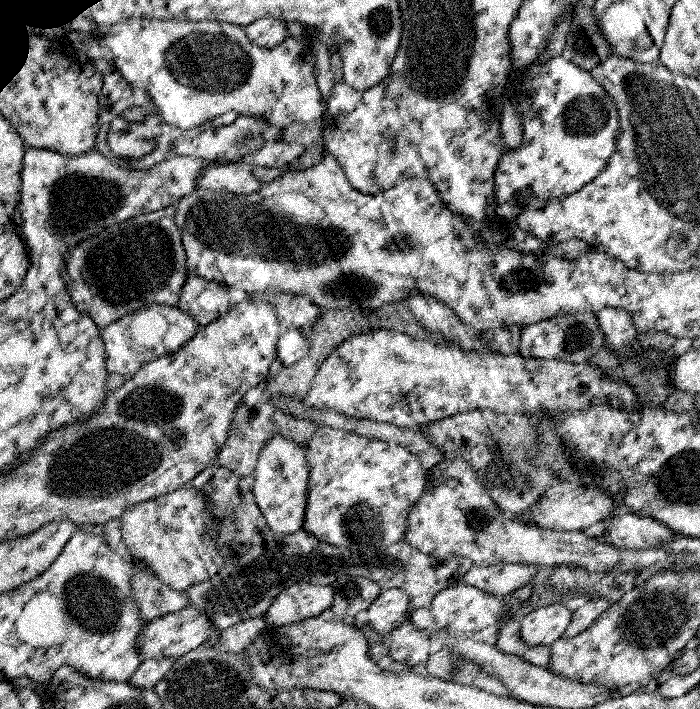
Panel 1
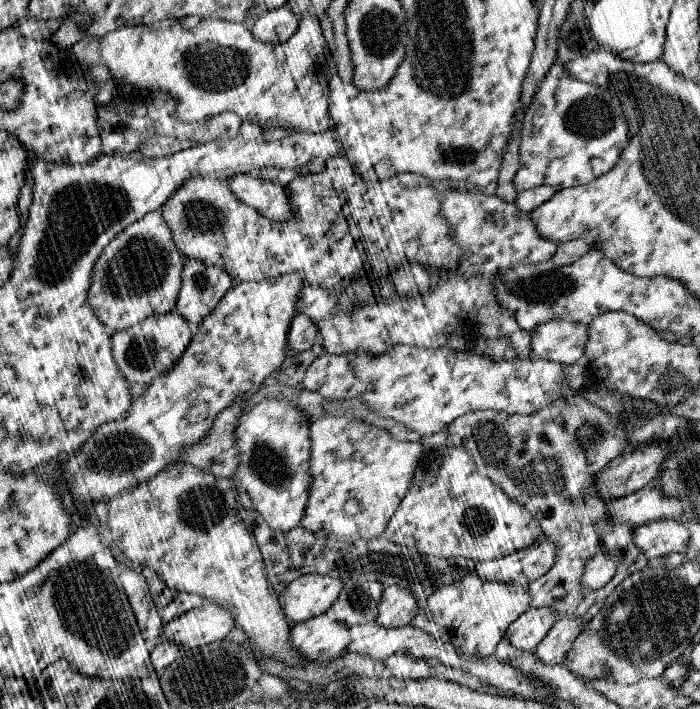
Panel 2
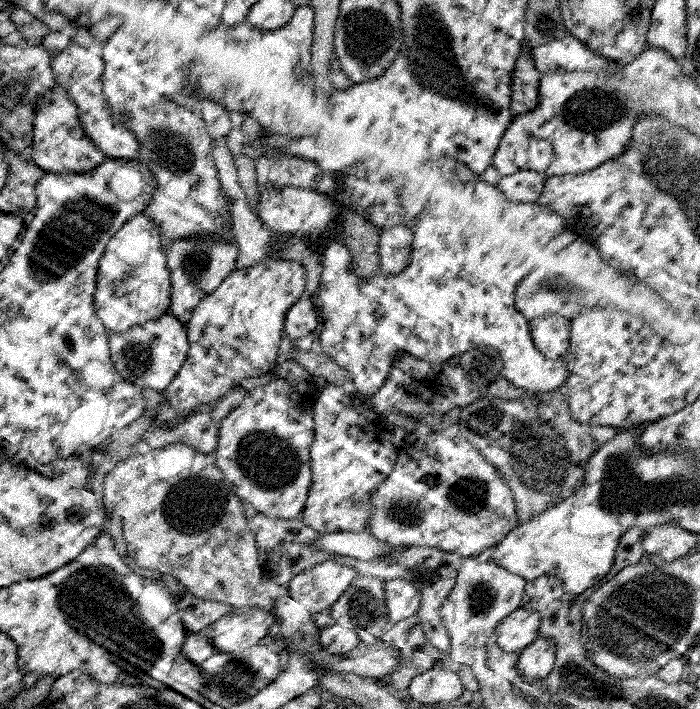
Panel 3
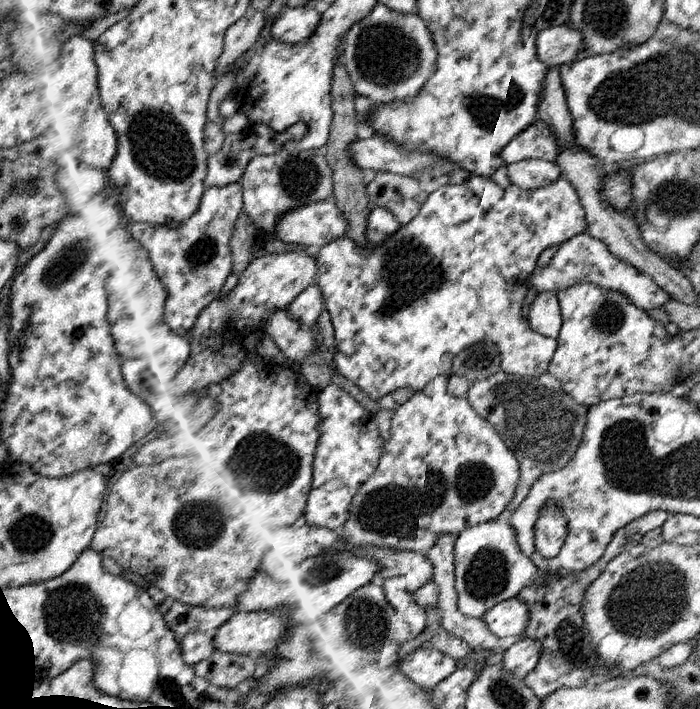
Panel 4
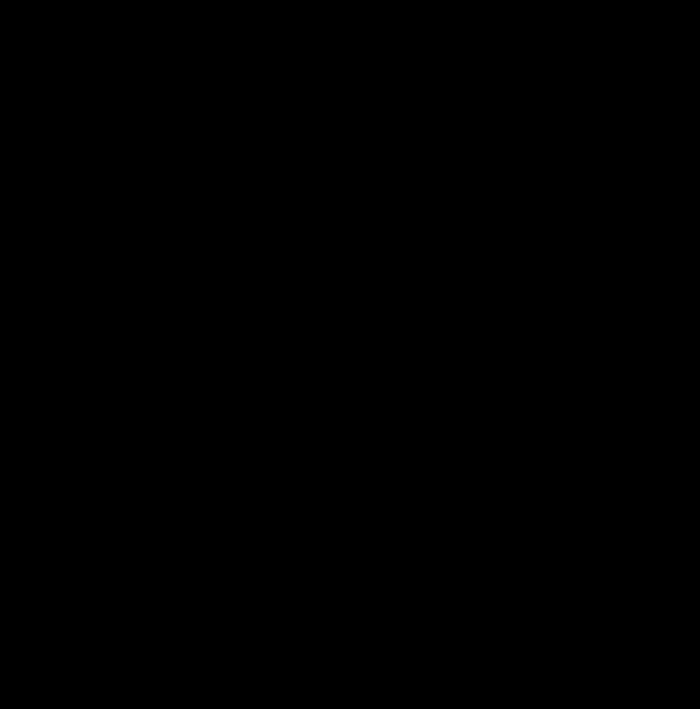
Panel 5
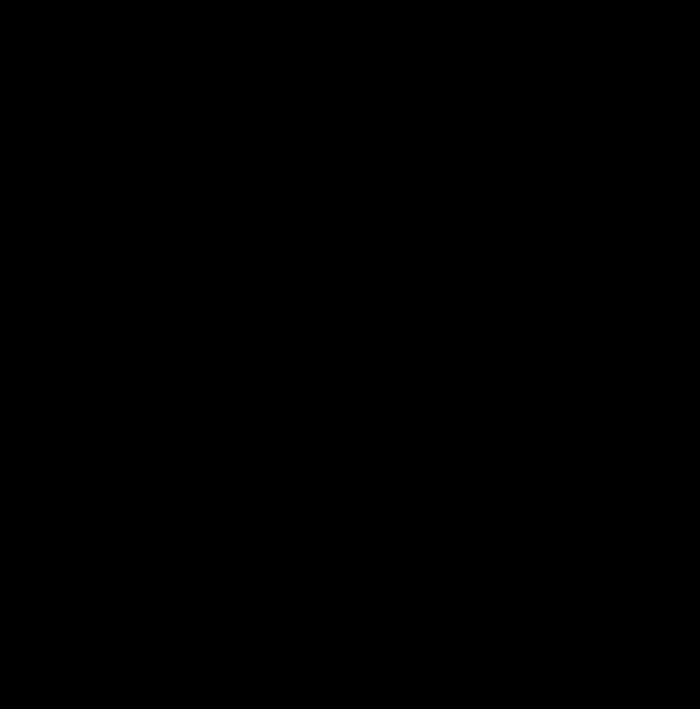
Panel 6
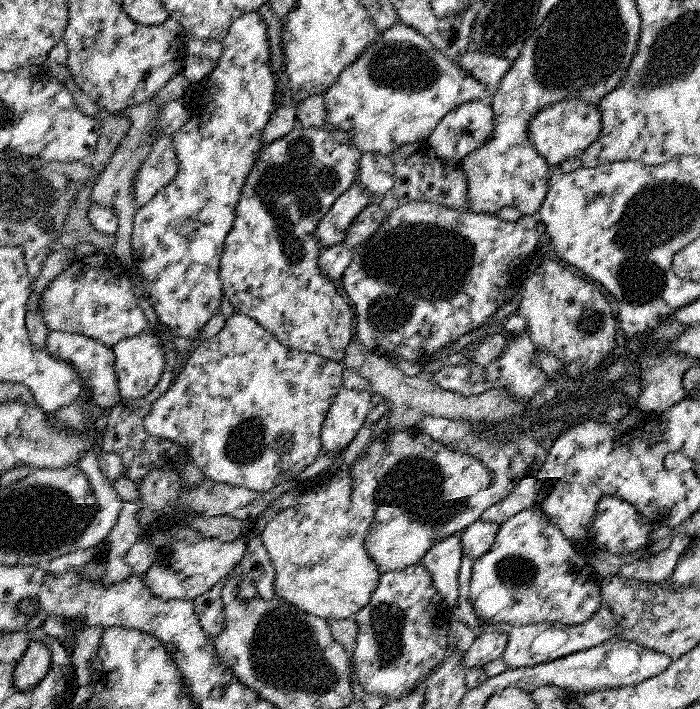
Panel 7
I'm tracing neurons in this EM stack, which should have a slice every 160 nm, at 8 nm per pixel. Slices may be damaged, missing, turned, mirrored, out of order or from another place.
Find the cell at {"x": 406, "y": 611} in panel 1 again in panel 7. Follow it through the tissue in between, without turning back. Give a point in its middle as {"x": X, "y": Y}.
{"x": 444, "y": 560}

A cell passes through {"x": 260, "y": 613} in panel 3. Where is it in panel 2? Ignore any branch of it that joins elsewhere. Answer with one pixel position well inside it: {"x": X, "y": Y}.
{"x": 207, "y": 625}

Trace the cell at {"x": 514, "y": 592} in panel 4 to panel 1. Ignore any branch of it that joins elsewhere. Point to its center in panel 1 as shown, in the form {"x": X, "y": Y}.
{"x": 462, "y": 608}

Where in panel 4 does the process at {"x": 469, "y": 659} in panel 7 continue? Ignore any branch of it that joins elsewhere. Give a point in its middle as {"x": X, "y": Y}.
{"x": 510, "y": 618}

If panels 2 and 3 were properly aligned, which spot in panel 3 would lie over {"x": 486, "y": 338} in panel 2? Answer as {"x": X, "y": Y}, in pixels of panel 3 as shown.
{"x": 482, "y": 336}

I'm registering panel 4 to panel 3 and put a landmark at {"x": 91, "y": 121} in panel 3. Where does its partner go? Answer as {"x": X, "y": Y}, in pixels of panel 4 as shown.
{"x": 88, "y": 127}

